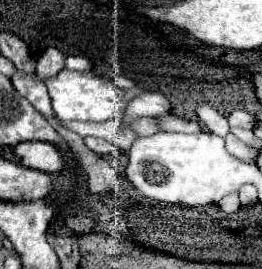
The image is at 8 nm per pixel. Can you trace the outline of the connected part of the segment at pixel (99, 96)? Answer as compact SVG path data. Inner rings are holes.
M60 70L56 76L44 76L42 82L48 88L52 110L60 120L84 120L84 122L104 122L112 118L112 114L118 108L120 94L114 86L114 82L106 76L96 76L94 72L72 72L72 70Z

